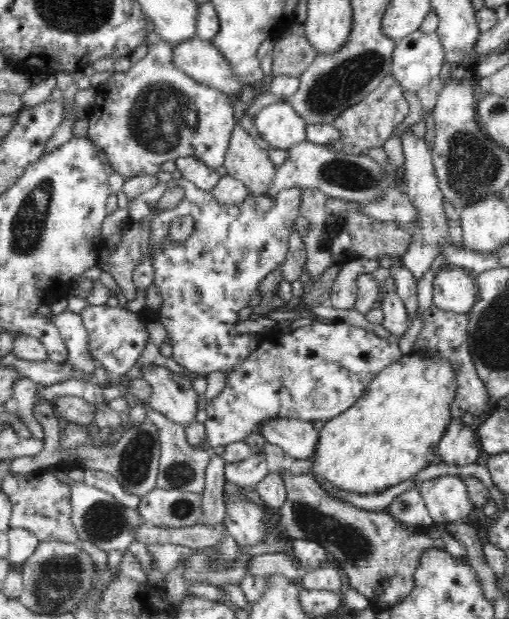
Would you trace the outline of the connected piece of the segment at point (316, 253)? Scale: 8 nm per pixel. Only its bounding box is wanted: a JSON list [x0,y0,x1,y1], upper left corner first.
[299,189,411,281]

